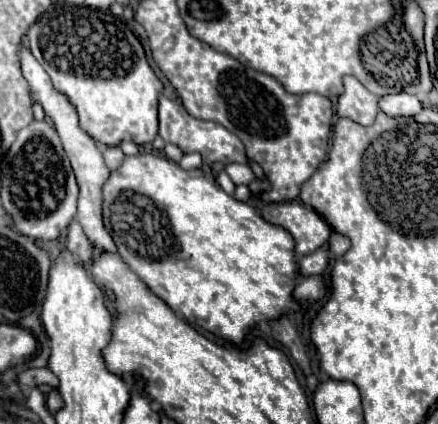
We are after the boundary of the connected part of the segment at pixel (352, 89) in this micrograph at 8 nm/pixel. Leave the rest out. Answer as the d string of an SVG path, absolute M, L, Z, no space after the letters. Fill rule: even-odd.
M347 75L343 77L343 93L339 95L337 101L337 115L339 117L349 117L359 125L371 125L379 105L377 105L377 95L367 91L355 77Z

